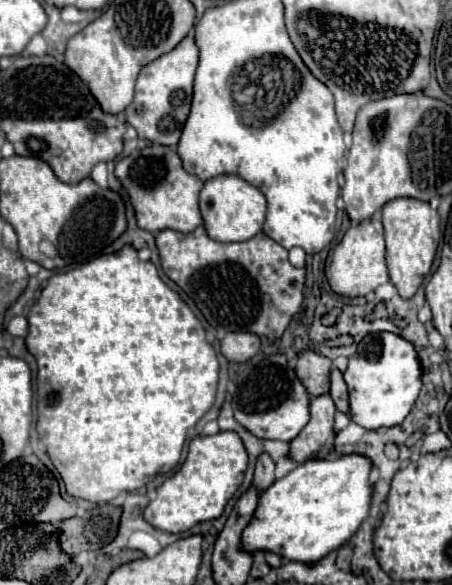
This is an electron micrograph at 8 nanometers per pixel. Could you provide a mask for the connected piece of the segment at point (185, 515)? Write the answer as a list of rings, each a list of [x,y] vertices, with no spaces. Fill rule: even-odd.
[[[219,432],[215,436],[193,438],[183,466],[157,488],[155,500],[151,500],[145,508],[145,520],[157,530],[181,534],[199,522],[219,518],[225,504],[243,484],[247,462],[247,450],[237,432]]]

